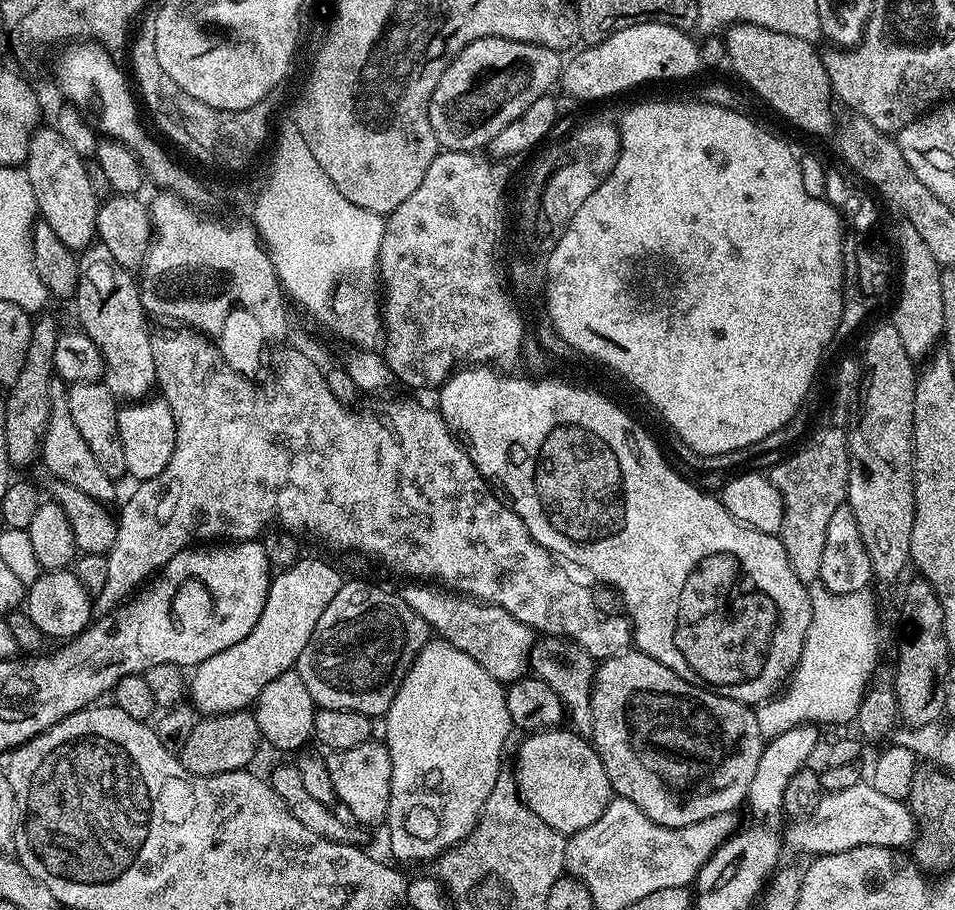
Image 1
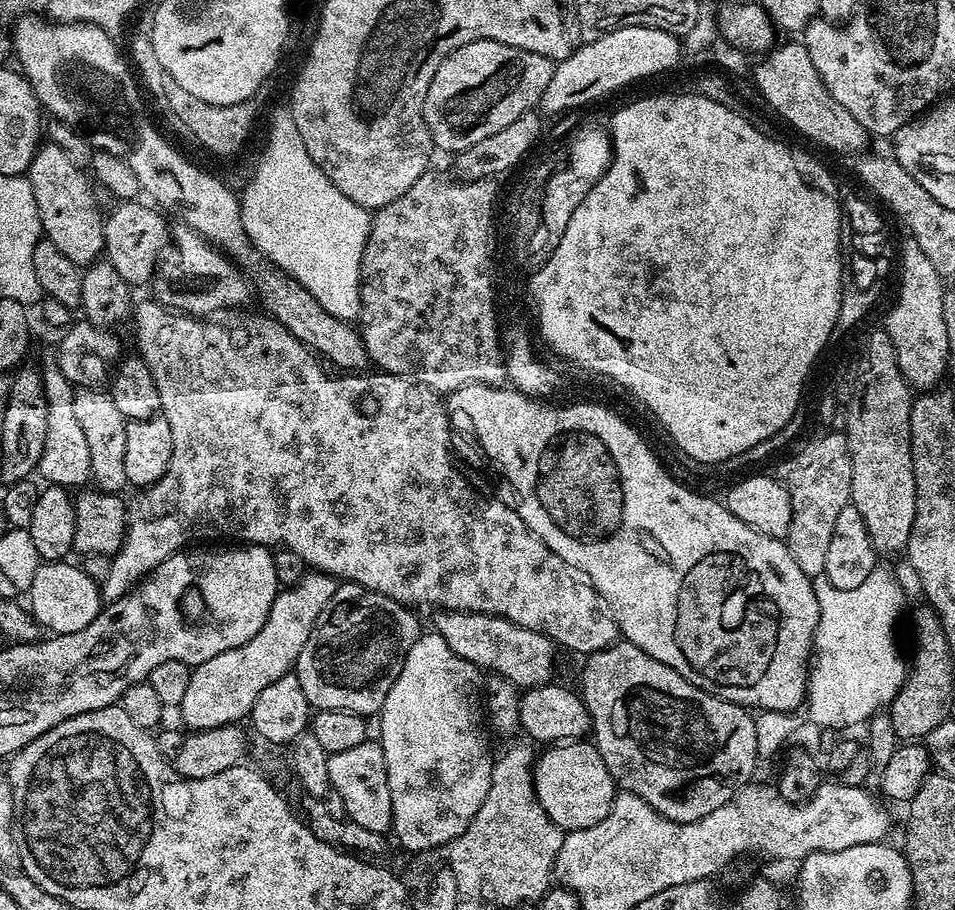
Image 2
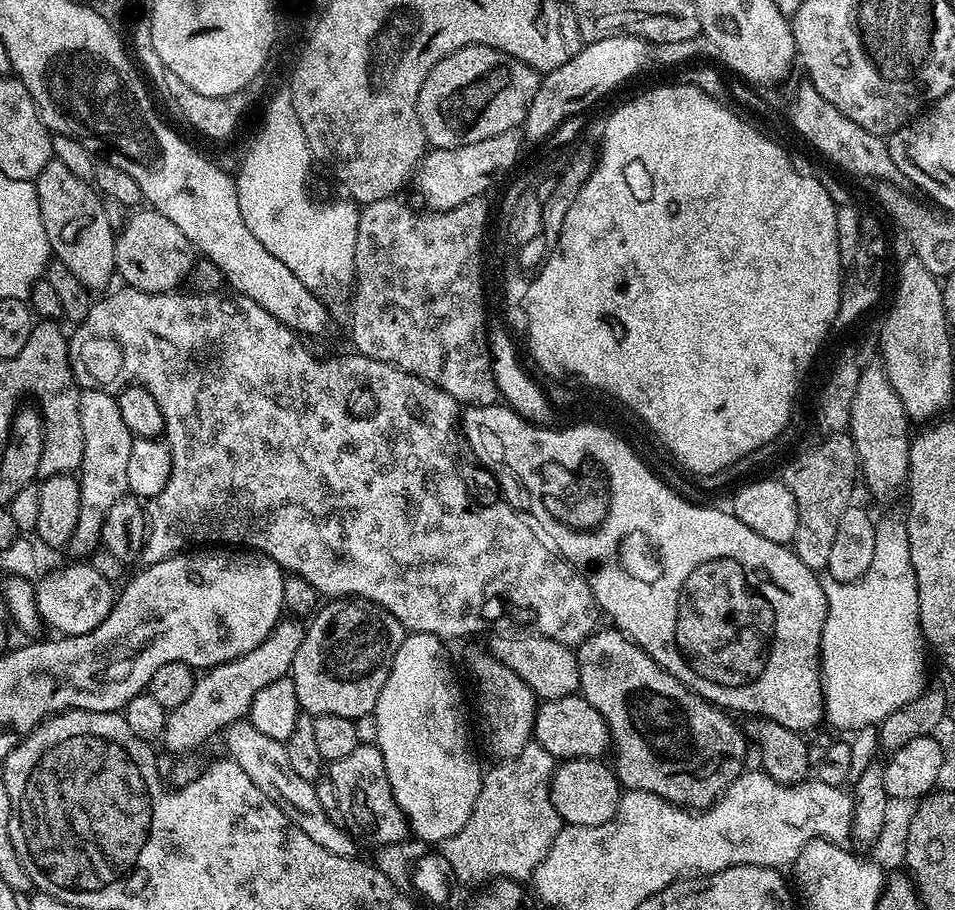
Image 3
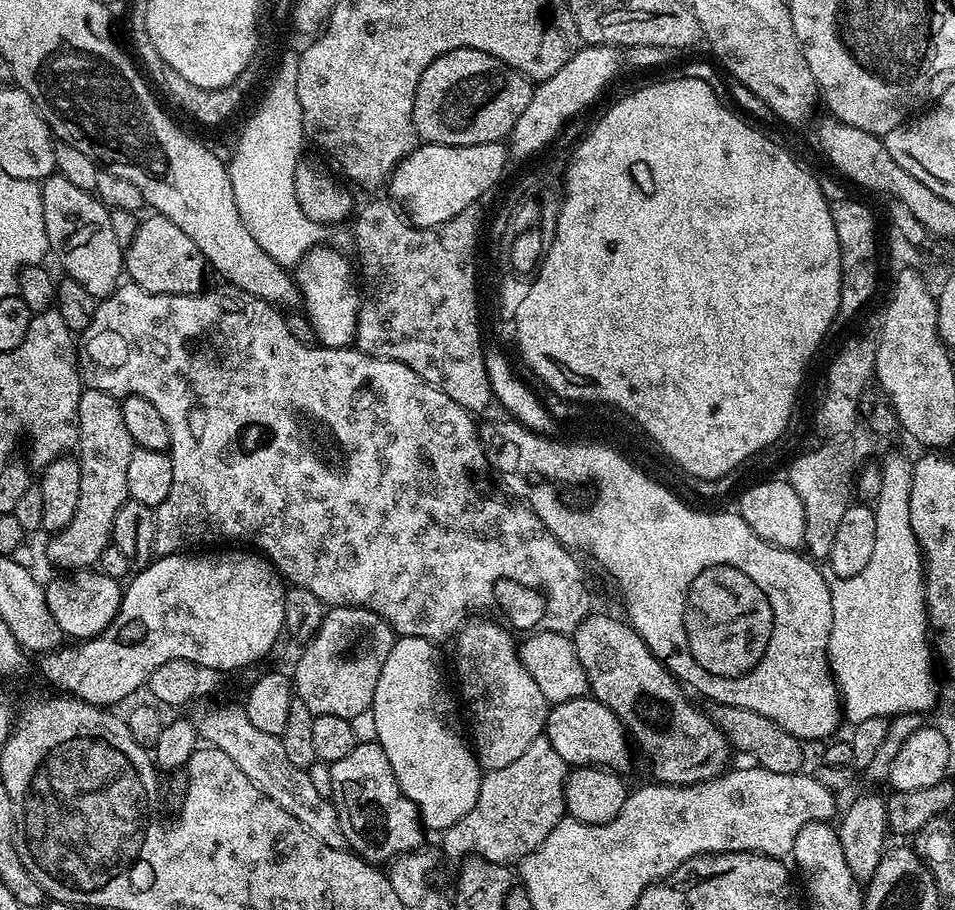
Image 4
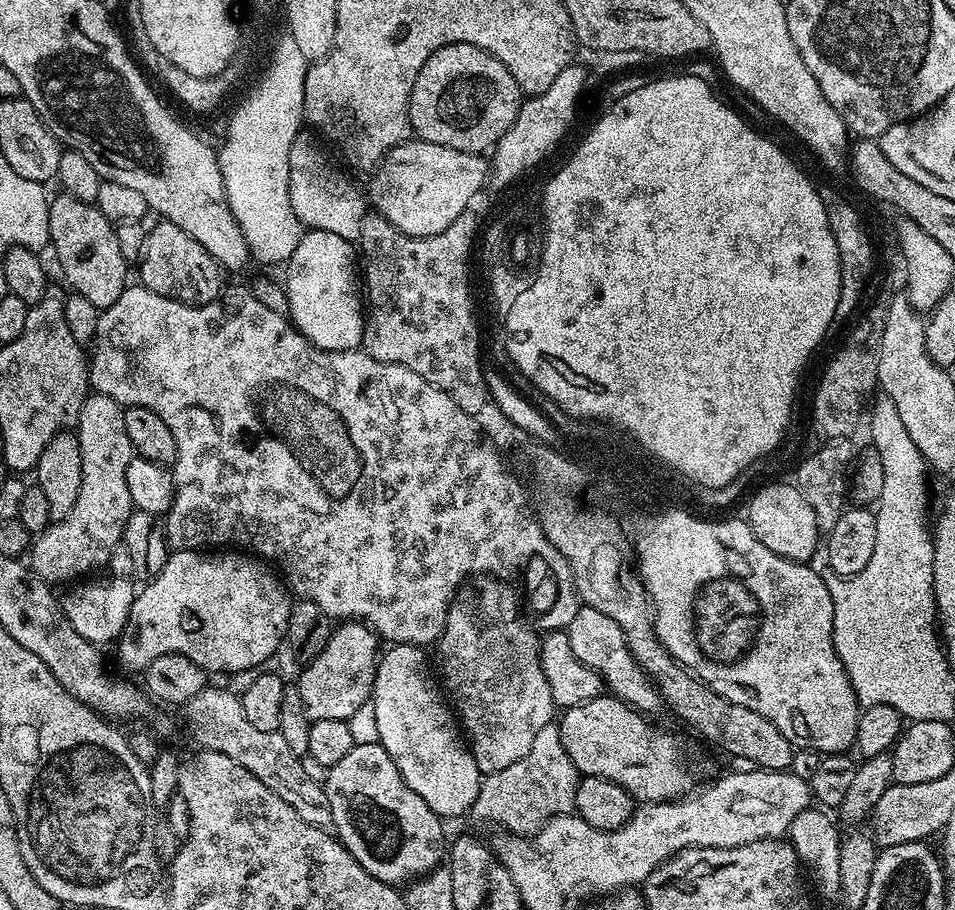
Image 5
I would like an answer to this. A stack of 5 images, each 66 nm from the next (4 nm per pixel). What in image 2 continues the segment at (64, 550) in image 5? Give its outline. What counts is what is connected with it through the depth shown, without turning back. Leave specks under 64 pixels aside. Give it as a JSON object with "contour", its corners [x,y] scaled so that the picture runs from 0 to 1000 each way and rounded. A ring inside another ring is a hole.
{"contour":[[[84,424],[79,427],[77,455],[82,458],[82,468],[86,468],[86,477],[90,477],[90,487],[94,490],[99,535],[112,543],[129,542],[129,536],[135,535],[132,525],[132,473],[135,463],[130,460],[124,446],[119,446],[116,433],[105,424]]]}

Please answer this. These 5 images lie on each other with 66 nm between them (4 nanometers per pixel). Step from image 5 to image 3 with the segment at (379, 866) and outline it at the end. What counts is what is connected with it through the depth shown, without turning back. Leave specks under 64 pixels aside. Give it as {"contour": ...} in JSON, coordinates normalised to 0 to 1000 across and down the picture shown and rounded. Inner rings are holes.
{"contour":[[[376,818],[370,826],[362,829],[362,833],[347,836],[341,853],[350,859],[355,896],[360,896],[359,904],[370,920],[376,921],[381,927],[397,930],[417,926],[428,918],[427,900],[408,868],[404,837],[393,818]]]}

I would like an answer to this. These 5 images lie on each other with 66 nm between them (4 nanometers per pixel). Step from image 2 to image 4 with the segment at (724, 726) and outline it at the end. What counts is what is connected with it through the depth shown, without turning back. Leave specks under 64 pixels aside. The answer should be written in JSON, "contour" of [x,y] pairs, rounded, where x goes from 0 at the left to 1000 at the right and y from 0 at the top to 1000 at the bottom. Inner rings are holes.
{"contour":[[[618,675],[597,702],[605,719],[605,727],[609,736],[614,736],[614,745],[619,764],[630,771],[650,791],[660,810],[661,816],[666,818],[679,830],[679,844],[683,847],[682,856],[693,862],[738,862],[748,857],[763,843],[762,826],[764,819],[756,802],[746,792],[740,781],[732,782],[720,770],[721,762],[714,755],[695,729],[688,723],[676,710],[676,705],[664,693],[662,687],[645,677],[624,677]]]}

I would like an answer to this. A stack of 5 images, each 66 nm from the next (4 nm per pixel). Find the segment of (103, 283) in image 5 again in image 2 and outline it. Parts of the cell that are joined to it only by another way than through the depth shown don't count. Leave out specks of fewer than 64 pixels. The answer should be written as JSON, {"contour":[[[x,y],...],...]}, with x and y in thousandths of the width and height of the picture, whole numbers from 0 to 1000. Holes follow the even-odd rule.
{"contour":[[[53,156],[43,157],[36,178],[28,187],[28,196],[36,209],[36,222],[40,226],[40,240],[45,258],[73,288],[91,292],[106,285],[109,276],[110,234],[106,221],[96,212],[97,199],[93,190],[74,176],[65,160]]]}

